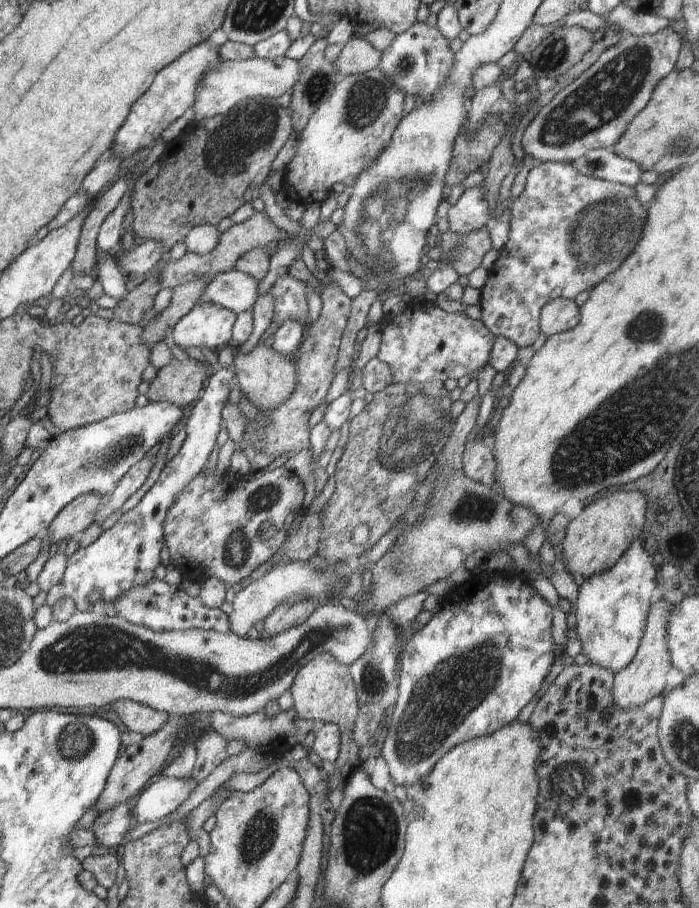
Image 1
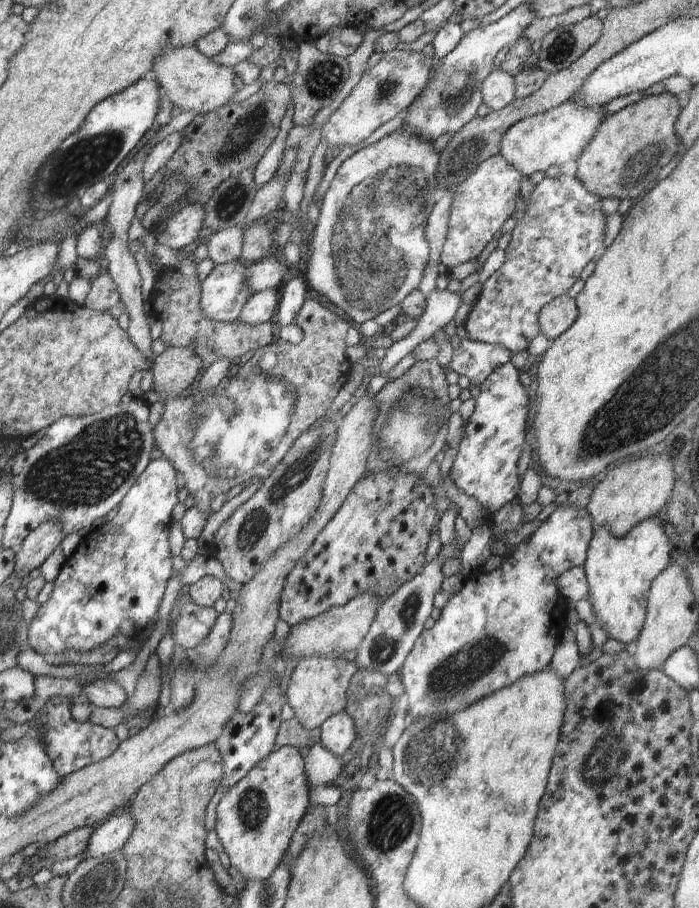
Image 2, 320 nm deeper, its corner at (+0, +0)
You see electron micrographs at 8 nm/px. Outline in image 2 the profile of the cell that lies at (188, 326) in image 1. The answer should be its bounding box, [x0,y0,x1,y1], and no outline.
[200,261,251,322]

